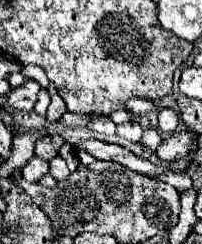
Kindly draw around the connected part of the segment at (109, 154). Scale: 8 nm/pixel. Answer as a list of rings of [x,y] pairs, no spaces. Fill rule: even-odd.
[[[85,139],[85,141],[79,141],[75,145],[75,149],[85,149],[87,153],[91,153],[95,159],[101,159],[101,161],[113,161],[113,163],[119,163],[127,169],[133,169],[137,173],[151,173],[151,175],[159,175],[167,169],[163,167],[157,167],[137,155],[133,155],[129,149],[121,147],[121,145],[115,145],[115,143],[105,143],[105,141],[99,141],[99,139]]]

